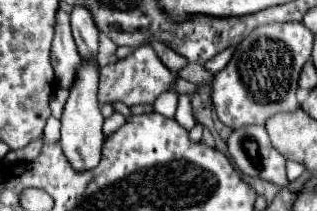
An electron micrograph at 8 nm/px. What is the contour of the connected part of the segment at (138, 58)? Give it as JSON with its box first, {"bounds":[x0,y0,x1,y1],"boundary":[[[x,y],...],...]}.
{"bounds":[98,44,178,106],"boundary":[[[144,44],[136,48],[130,56],[124,60],[118,60],[114,64],[108,64],[100,68],[100,84],[98,84],[98,102],[100,104],[112,104],[112,102],[124,102],[126,106],[136,106],[136,104],[154,104],[156,98],[162,92],[172,92],[174,82],[178,74],[168,70],[158,56],[154,54],[150,44]]]}

